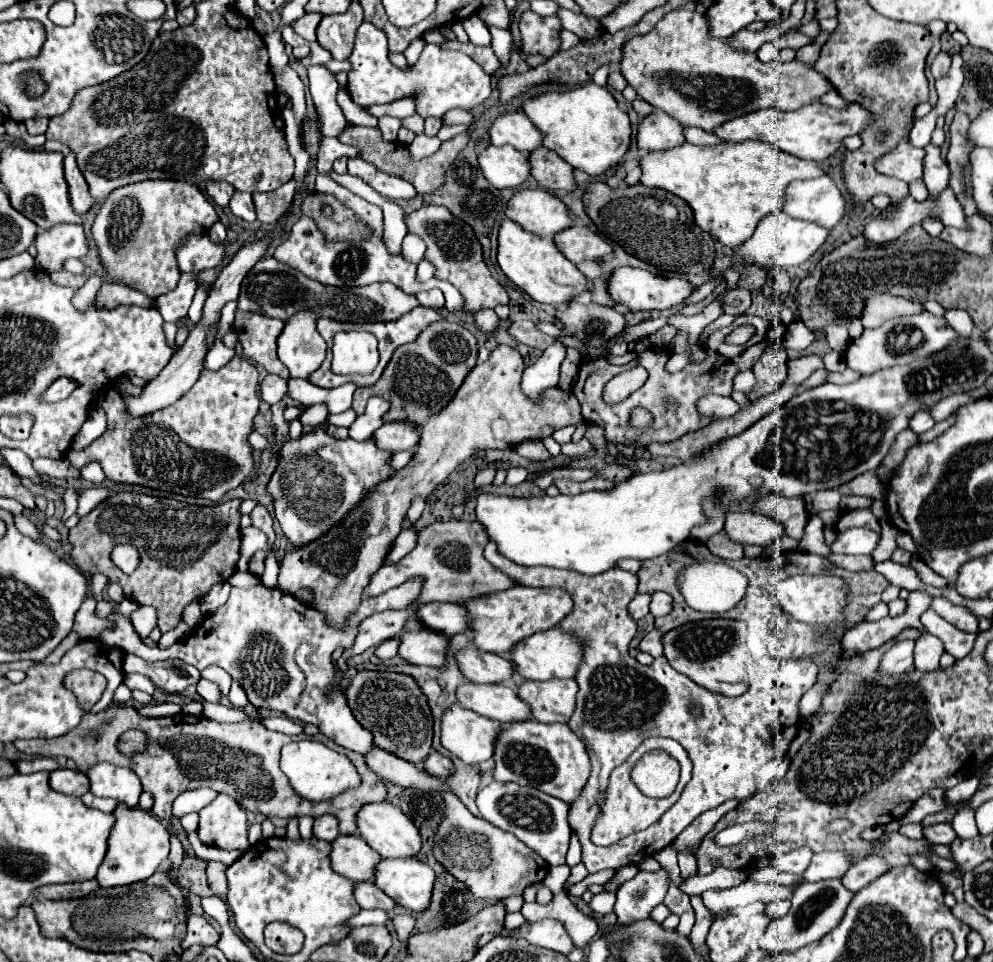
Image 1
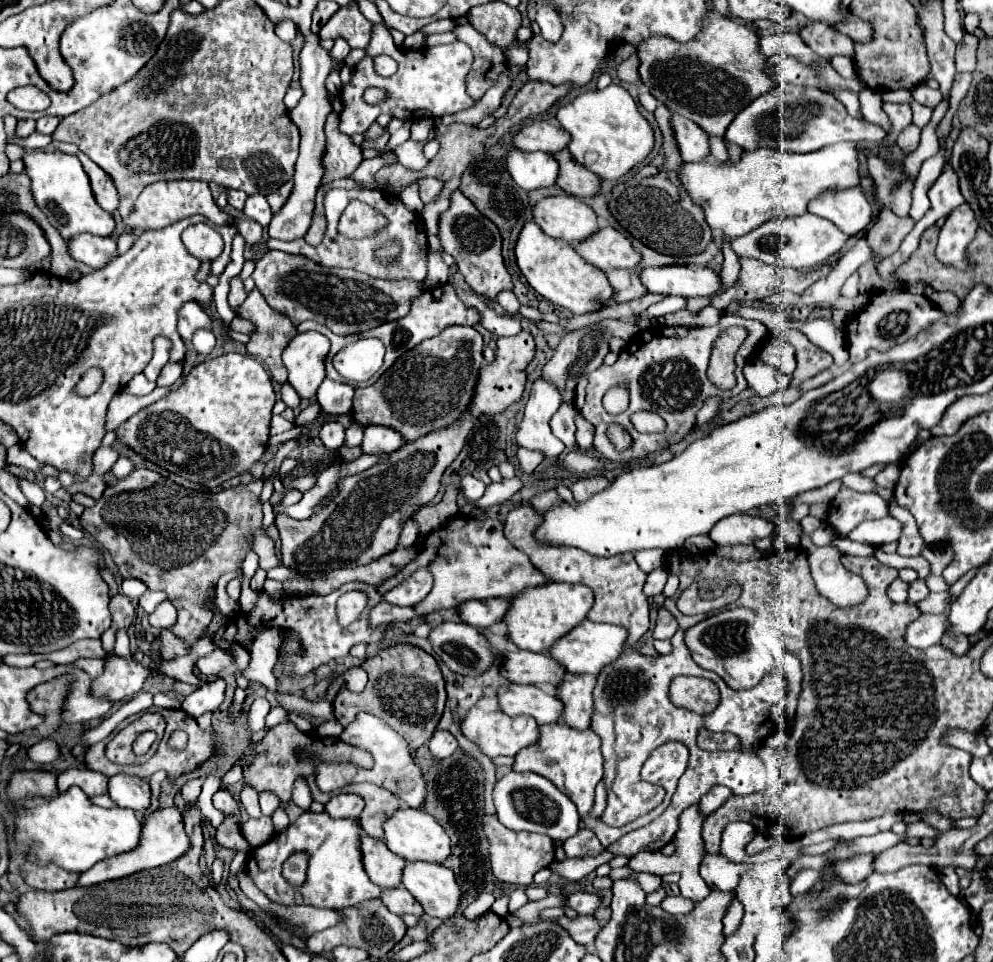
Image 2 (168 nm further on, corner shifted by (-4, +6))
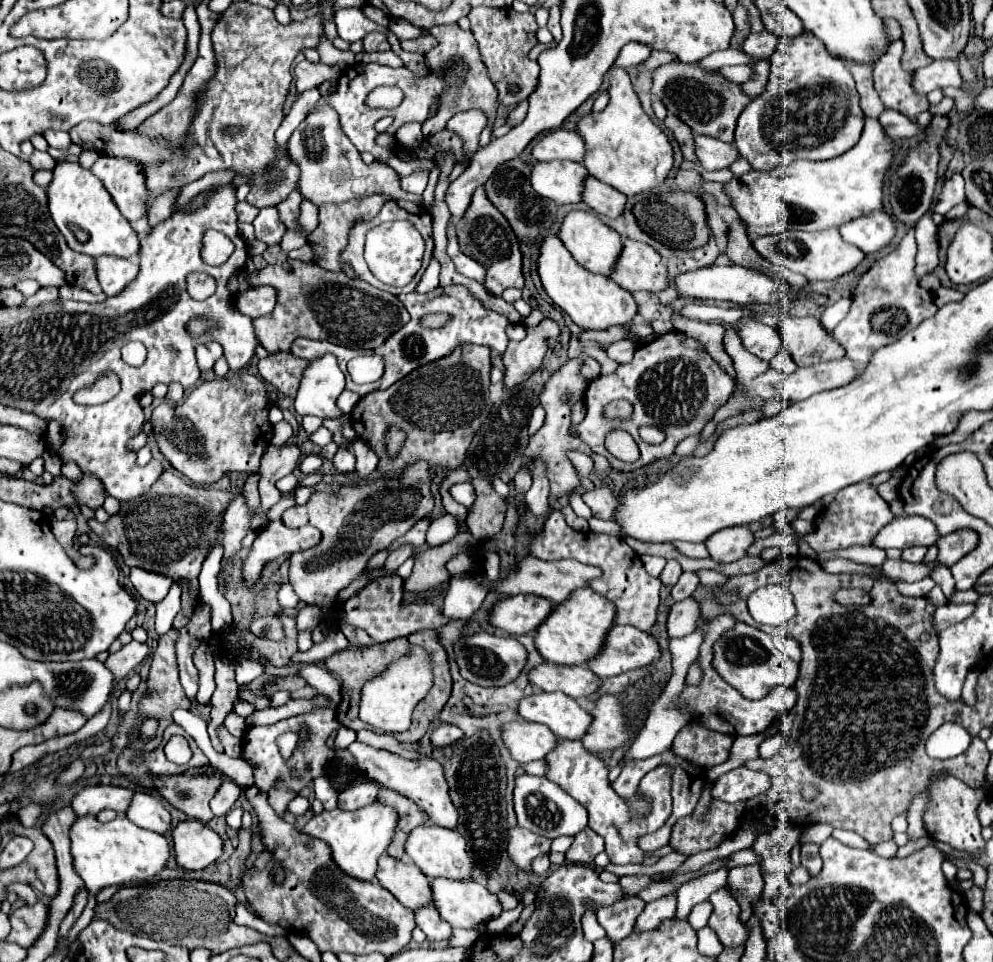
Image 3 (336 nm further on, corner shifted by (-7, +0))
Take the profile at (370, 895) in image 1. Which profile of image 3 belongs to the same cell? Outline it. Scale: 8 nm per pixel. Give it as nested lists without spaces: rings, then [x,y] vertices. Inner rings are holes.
[[[425,906],[423,910],[415,912],[415,920],[431,942],[449,942],[453,936],[453,928],[449,926],[449,922],[443,922],[435,906]]]

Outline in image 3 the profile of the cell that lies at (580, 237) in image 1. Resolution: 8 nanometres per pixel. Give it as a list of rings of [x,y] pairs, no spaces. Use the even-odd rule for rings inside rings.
[[[635,240],[623,242],[623,254],[611,280],[629,292],[661,292],[669,286],[667,266],[661,262],[657,250]]]

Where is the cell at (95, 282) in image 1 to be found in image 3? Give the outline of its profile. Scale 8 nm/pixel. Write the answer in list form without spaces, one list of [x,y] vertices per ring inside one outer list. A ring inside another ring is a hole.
[[[172,189],[153,200],[148,214],[148,222],[152,228],[171,216],[172,208],[179,192],[180,189]]]

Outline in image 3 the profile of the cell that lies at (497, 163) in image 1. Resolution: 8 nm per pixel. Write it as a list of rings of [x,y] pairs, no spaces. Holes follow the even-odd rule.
[[[571,160],[537,162],[531,172],[533,190],[557,204],[577,204],[583,200],[587,168]]]

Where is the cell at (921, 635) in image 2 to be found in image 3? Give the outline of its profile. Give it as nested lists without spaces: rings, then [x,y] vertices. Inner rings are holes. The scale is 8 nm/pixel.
[[[943,604],[943,606],[939,606],[935,616],[933,616],[937,632],[945,630],[951,624],[957,624],[957,622],[969,618],[973,614],[973,610],[975,610],[975,604]]]

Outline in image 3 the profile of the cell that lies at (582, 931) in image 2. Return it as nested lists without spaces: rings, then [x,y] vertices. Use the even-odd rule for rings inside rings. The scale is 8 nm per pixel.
[[[629,896],[619,900],[613,906],[601,908],[597,912],[597,920],[607,930],[607,936],[611,942],[621,942],[631,934],[635,920],[643,912],[643,908],[645,908],[645,902],[641,898]]]

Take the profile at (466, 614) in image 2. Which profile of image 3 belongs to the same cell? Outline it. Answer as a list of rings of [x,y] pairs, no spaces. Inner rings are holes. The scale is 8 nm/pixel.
[[[535,594],[507,596],[491,610],[491,624],[509,634],[535,632],[543,620],[553,612],[555,604],[549,598]]]

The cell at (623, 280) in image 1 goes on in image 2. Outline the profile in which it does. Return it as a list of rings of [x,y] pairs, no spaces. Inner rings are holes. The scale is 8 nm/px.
[[[708,266],[644,268],[640,280],[648,292],[662,296],[708,296],[720,288],[718,272]]]

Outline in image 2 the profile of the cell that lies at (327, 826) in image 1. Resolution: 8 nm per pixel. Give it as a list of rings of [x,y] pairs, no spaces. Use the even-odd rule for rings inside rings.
[[[338,794],[326,804],[326,812],[332,818],[358,818],[364,808],[364,800],[352,794]]]

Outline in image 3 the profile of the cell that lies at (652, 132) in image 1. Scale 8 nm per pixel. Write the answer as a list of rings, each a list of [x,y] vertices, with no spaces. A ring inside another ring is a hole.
[[[695,136],[695,152],[703,170],[721,170],[729,168],[735,160],[743,158],[733,144],[719,142],[717,138]]]

